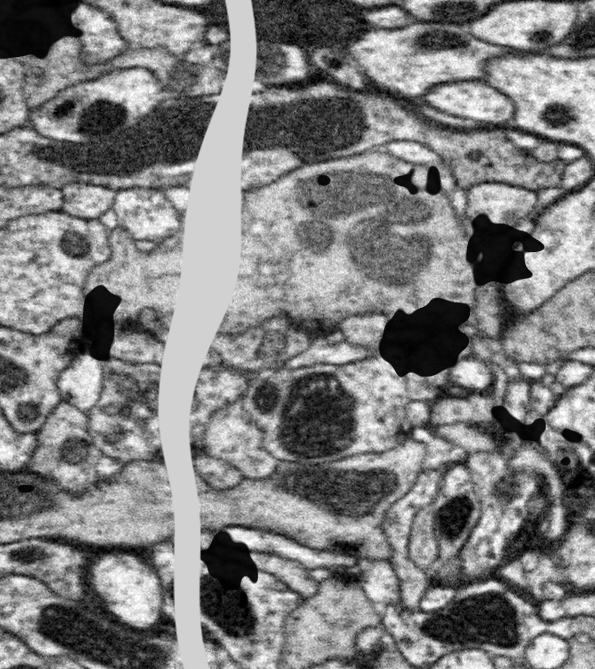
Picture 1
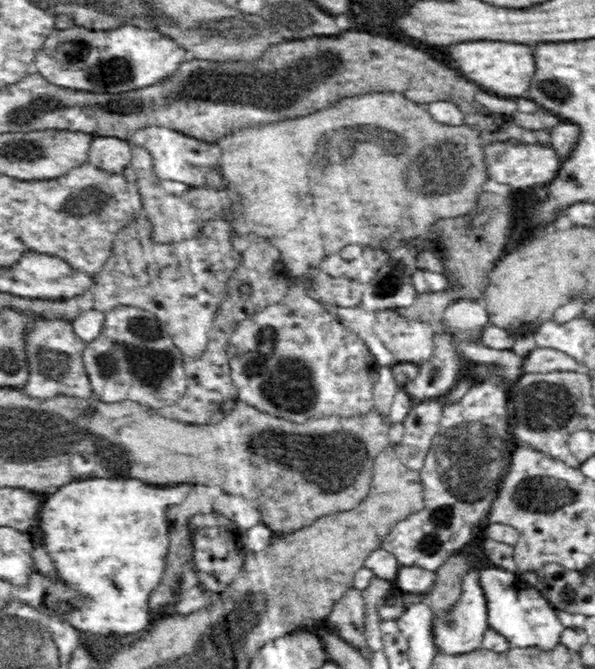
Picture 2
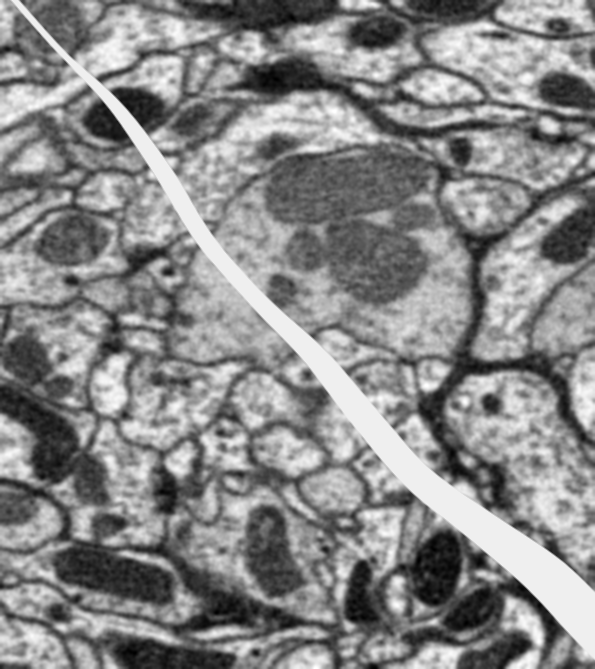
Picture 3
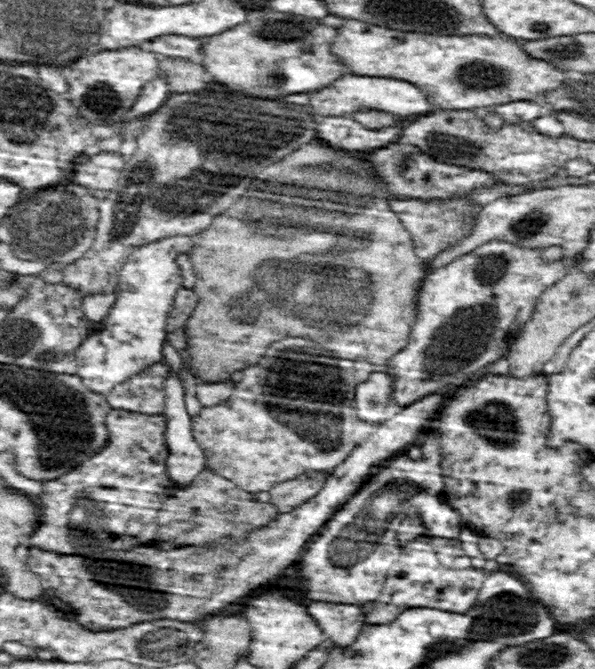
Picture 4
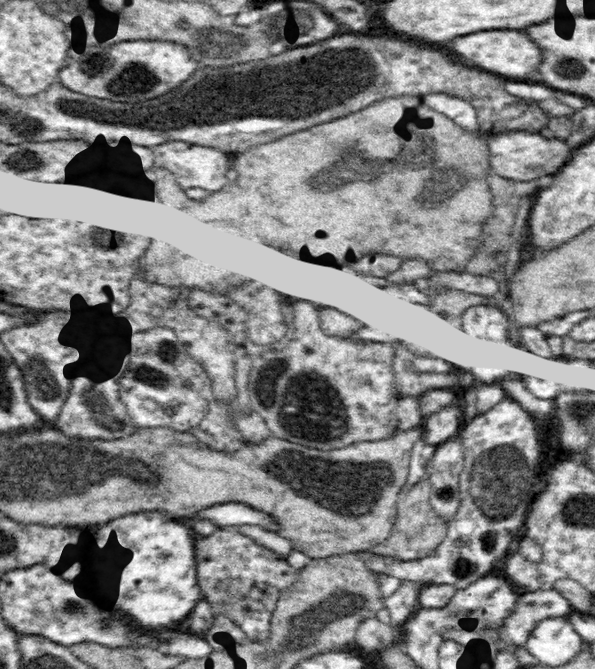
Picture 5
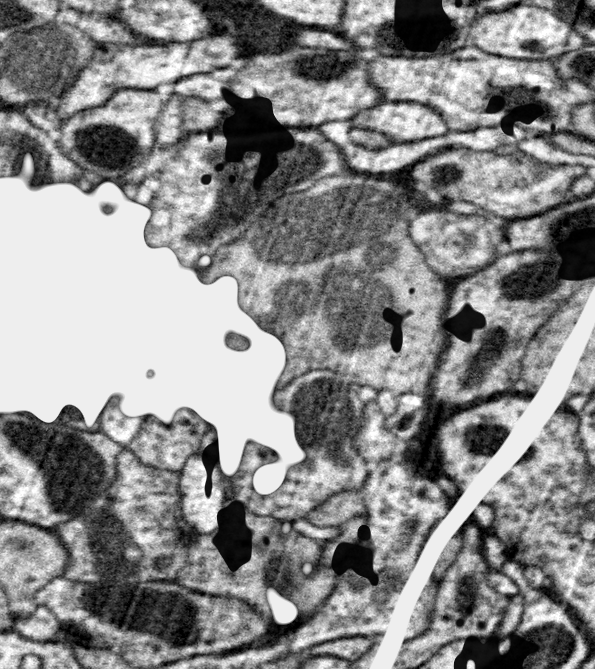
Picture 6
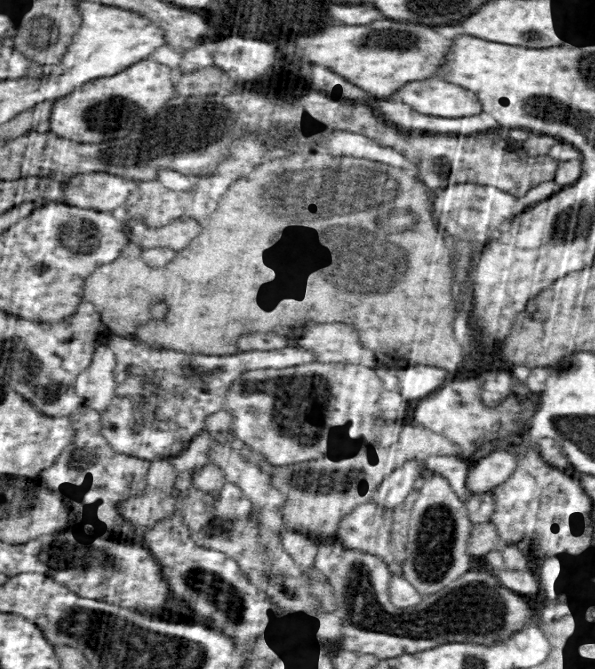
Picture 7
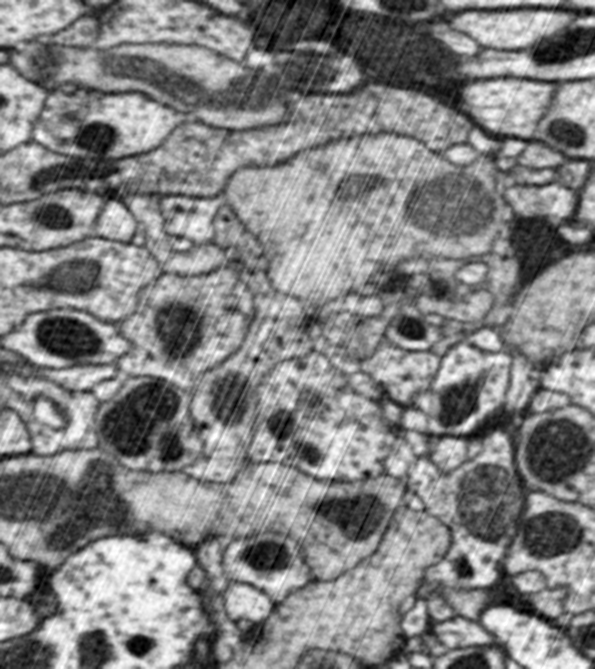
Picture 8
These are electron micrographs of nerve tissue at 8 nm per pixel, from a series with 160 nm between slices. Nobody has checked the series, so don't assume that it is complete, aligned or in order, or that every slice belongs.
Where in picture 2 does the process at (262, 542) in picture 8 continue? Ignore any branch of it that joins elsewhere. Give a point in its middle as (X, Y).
(237, 510)

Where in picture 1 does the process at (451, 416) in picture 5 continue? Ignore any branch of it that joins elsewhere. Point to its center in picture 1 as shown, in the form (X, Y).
(441, 454)

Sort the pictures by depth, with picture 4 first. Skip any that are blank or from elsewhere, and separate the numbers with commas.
4, 6, 3, 7, 1, 5, 2, 8

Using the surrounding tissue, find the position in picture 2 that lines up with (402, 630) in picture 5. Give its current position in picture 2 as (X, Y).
(367, 599)

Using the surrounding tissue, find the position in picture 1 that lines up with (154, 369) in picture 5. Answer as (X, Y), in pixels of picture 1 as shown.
(123, 398)

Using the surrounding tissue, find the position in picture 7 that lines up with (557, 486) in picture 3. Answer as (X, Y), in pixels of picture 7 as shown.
(529, 498)

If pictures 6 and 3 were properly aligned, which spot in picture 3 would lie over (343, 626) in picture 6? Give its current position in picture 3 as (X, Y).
(325, 605)

